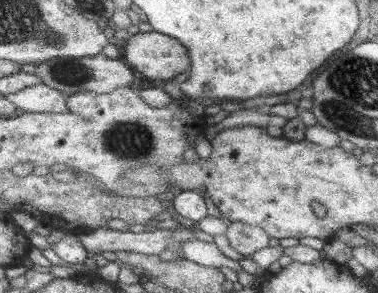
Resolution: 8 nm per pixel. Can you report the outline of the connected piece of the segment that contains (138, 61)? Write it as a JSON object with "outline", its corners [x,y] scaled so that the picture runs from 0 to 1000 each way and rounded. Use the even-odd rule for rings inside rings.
{"outline":[[[407,102],[352,119],[328,174],[323,198],[392,266],[463,273],[471,253],[505,239],[497,164]]]}

